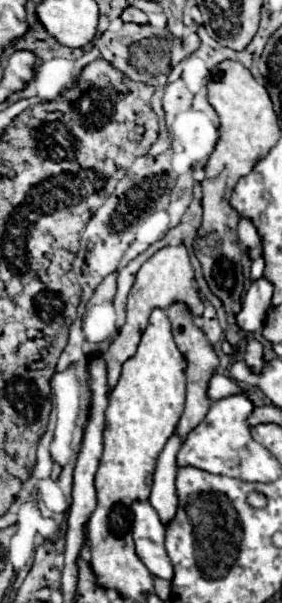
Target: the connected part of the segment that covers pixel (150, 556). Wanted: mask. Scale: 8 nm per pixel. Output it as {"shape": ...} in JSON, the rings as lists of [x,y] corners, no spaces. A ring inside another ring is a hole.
{"shape":[[[136,502],[134,510],[134,546],[144,566],[158,578],[172,580],[172,562],[164,548],[164,524],[148,502]]]}

